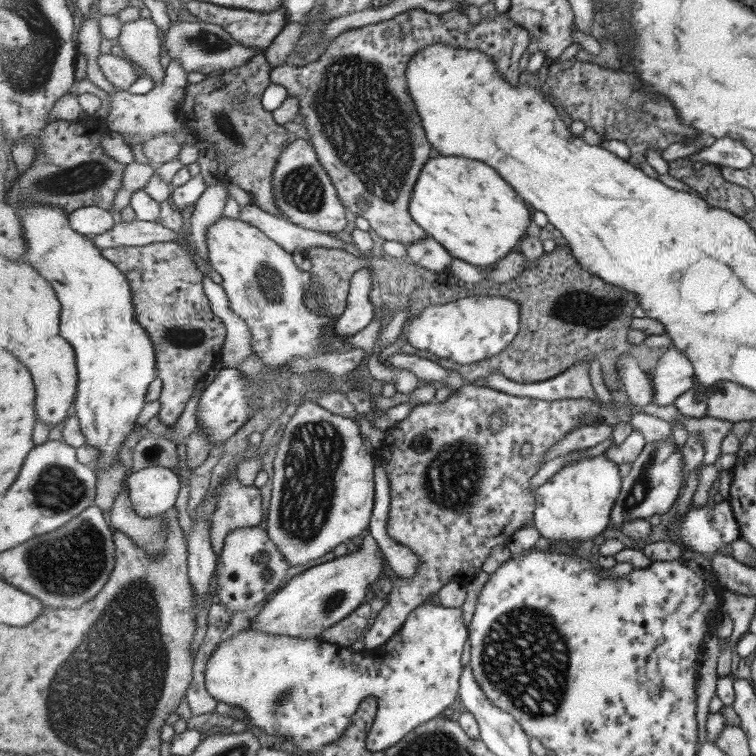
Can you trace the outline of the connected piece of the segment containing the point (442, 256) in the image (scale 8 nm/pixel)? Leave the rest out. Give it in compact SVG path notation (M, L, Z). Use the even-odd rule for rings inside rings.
M432 237L411 243L406 248L407 256L411 257L416 265L429 270L446 271L450 270L453 264L454 256Z

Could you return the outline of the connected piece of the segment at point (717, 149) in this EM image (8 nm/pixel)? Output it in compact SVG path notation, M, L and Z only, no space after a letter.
M730 136L715 138L709 147L702 147L700 151L689 155L691 162L704 161L721 165L723 167L745 170L753 165L752 150L741 140L735 140Z

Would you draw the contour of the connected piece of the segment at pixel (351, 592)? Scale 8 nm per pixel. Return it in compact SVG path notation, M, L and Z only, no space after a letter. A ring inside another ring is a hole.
M369 528L361 537L363 546L359 550L335 560L318 562L294 576L270 597L248 627L293 638L318 638L325 630L356 611L371 595L371 584L381 578L381 572L385 572L386 561L384 553L379 553L379 544Z

